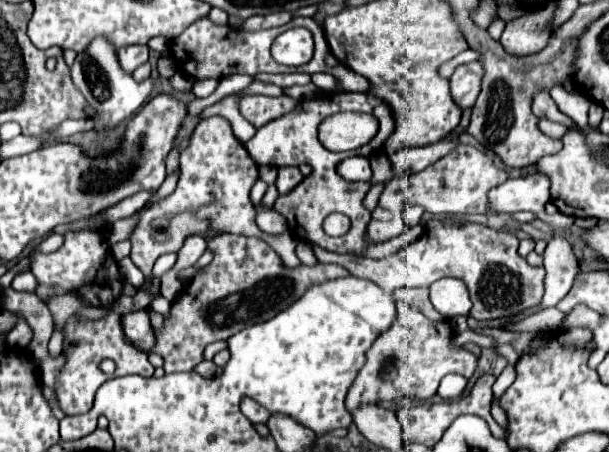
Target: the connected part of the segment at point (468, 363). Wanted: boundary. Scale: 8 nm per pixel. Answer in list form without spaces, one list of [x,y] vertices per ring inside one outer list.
[[[397,300],[397,318],[387,330],[383,330],[383,334],[379,334],[371,350],[367,350],[367,360],[347,394],[347,410],[355,410],[365,402],[395,400],[399,396],[427,400],[437,394],[441,378],[451,372],[471,378],[477,366],[477,356],[465,348],[455,348],[451,338],[453,328],[449,322],[431,322],[419,310]]]

